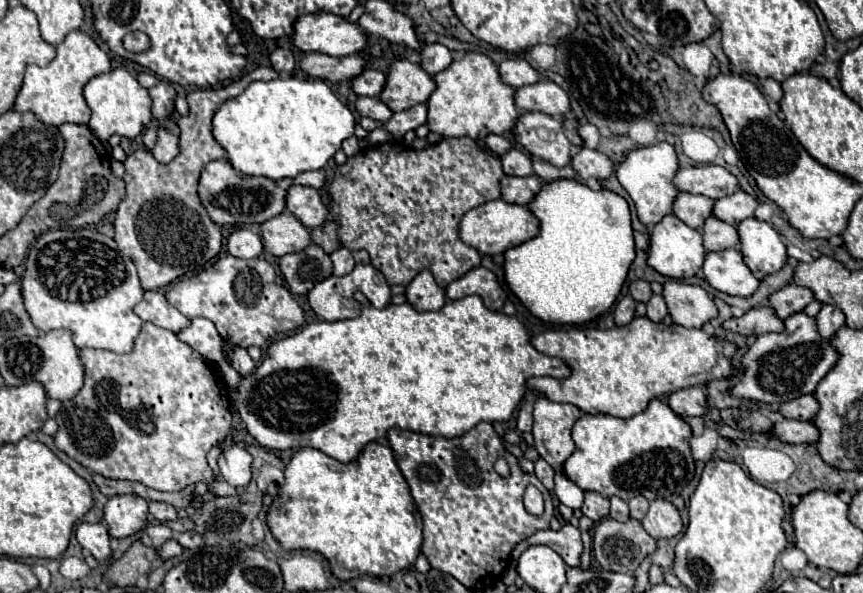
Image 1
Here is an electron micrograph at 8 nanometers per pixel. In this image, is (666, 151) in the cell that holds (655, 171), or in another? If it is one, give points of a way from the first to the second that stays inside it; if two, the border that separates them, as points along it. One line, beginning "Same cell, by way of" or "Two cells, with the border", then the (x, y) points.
Same cell, by way of (659, 161)

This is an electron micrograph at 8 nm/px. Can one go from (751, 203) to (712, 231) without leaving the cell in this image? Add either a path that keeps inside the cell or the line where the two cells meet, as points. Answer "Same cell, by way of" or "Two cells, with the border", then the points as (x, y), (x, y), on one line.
Two cells, with the border (713, 215), (723, 220), (723, 222), (727, 222), (727, 224), (732, 224), (733, 226), (737, 227)

